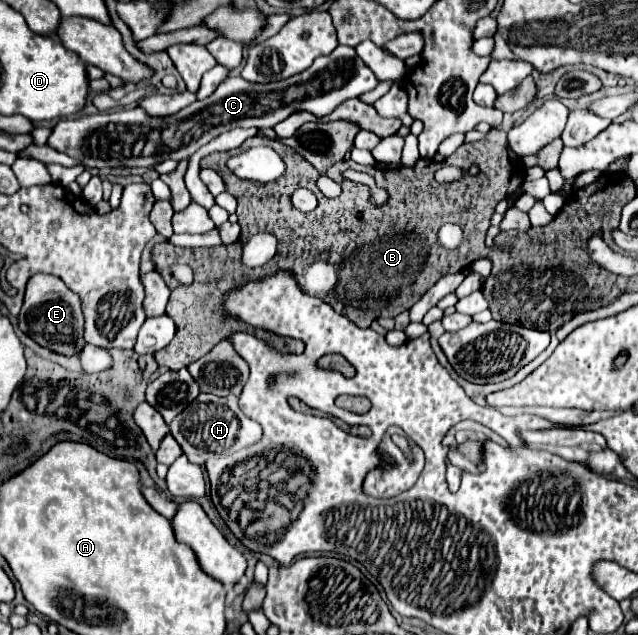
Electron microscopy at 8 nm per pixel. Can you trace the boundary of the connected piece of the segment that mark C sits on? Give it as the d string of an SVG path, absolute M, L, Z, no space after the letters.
M339 45L331 55L317 57L309 69L283 81L249 83L243 77L229 75L211 97L195 101L169 117L151 117L145 109L135 107L129 111L111 111L75 119L61 119L55 125L47 145L81 159L89 169L119 165L147 167L149 157L155 157L157 161L181 161L191 157L199 147L207 145L221 133L231 131L235 127L275 127L279 121L287 119L291 113L297 111L307 111L315 117L325 117L335 111L335 107L343 101L371 91L373 87L377 87L377 83L379 81L375 81L375 75L359 59L355 49Z

